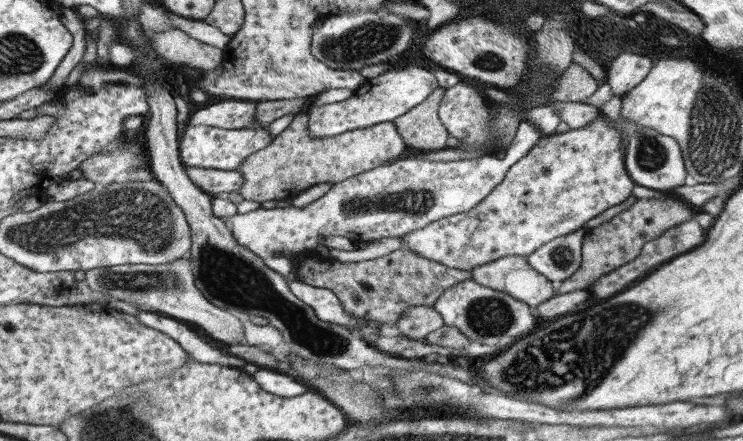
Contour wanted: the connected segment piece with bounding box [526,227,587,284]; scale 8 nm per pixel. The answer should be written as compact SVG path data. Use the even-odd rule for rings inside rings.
M587 228L559 236L534 250L526 261L553 284L568 279L581 264L581 243Z

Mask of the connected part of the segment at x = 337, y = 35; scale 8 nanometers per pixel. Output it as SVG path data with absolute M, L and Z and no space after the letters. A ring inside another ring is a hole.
M384 11L337 13L328 16L319 28L312 29L309 45L311 56L333 70L357 71L364 66L385 63L407 50L412 42L416 22Z

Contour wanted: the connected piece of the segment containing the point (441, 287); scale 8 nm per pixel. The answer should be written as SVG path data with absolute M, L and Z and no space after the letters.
M409 249L360 262L339 262L333 258L319 258L316 251L292 254L289 260L297 269L298 280L311 286L328 288L337 296L345 314L365 322L397 324L401 314L411 306L432 307L443 291L458 282L471 278L470 271L447 268L438 262L420 257Z

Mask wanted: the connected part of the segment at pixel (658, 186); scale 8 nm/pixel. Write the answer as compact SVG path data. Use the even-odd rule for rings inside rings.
M612 96L609 101L603 103L598 110L606 118L614 118L622 130L626 130L627 144L624 151L624 167L634 184L650 188L657 193L661 190L669 190L685 184L686 168L682 161L679 145L674 138L659 134L656 130L636 125L631 121L624 121L620 117L621 99Z

